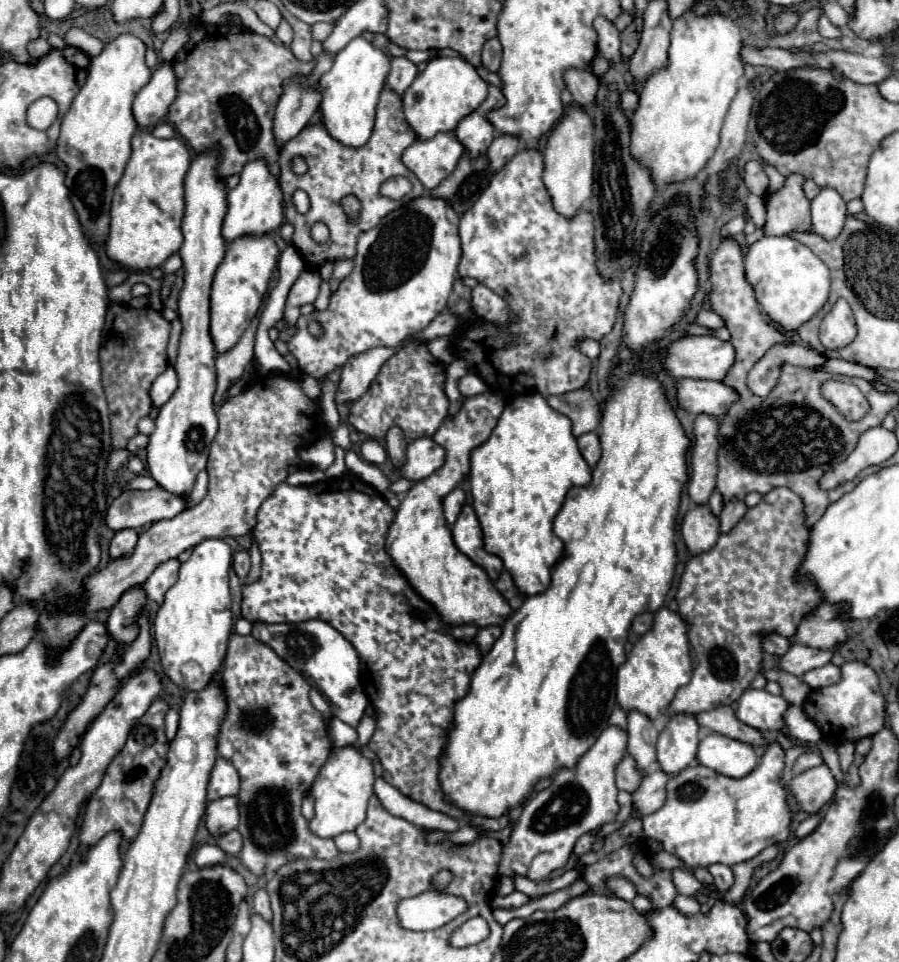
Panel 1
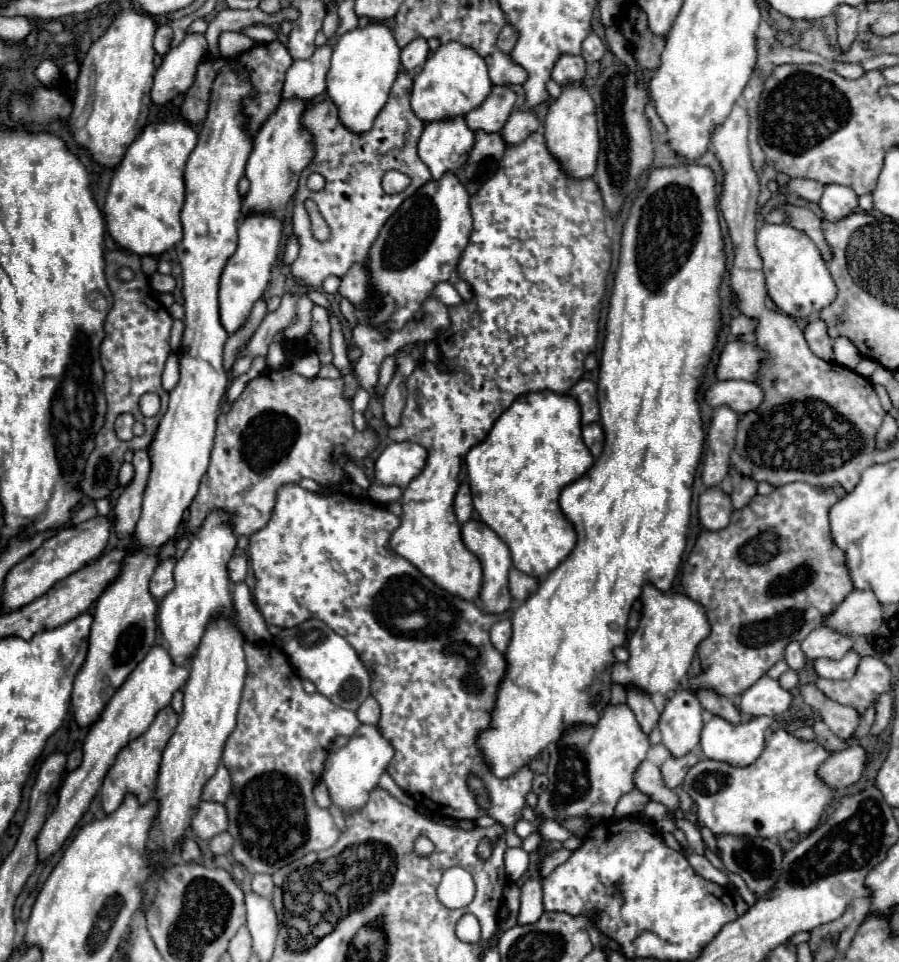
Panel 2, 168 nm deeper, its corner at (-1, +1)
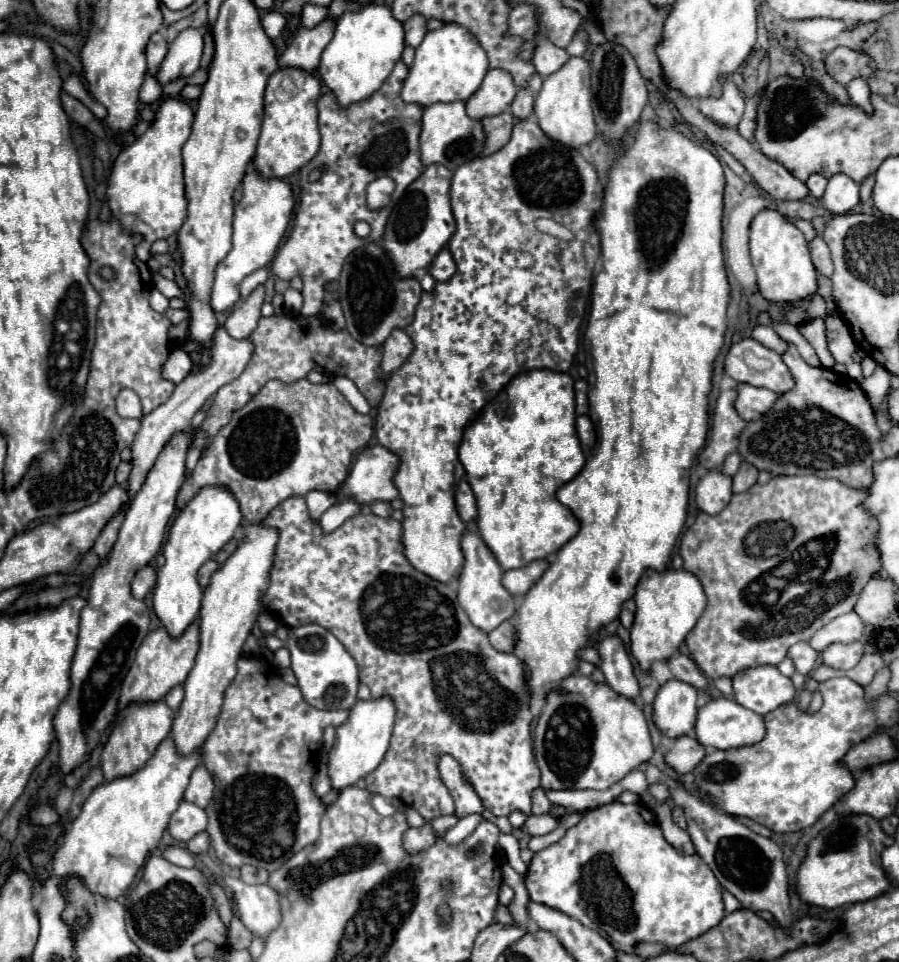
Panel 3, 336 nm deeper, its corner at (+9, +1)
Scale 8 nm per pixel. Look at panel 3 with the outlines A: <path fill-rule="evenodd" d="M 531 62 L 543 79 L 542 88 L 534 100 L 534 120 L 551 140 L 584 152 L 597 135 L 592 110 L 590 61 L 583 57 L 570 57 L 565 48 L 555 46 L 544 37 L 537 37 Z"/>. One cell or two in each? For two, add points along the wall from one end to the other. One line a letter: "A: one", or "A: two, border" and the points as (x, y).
A: two, border (571, 57), (557, 70), (543, 79)

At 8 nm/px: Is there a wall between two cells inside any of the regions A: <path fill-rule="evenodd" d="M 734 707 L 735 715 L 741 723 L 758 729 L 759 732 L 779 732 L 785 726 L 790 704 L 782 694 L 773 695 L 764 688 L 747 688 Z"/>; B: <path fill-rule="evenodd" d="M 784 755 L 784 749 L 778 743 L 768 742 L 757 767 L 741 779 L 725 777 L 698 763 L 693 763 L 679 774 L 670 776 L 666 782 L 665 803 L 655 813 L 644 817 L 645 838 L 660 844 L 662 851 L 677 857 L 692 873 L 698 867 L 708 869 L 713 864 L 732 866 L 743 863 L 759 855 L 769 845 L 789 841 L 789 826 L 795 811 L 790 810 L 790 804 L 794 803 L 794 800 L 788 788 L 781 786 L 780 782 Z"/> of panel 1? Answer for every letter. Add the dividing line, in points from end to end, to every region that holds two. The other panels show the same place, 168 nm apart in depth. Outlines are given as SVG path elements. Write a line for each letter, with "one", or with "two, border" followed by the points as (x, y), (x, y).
A: one
B: one

